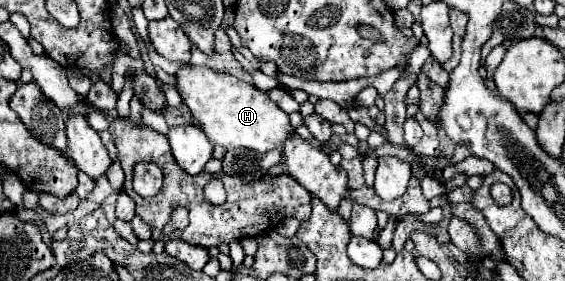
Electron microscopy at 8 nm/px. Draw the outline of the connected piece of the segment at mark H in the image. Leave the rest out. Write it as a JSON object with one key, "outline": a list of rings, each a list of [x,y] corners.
{"outline":[[[189,65],[177,73],[177,91],[213,145],[223,145],[225,149],[245,147],[257,153],[269,153],[271,149],[283,147],[283,143],[293,135],[289,115],[263,91],[233,75]]]}

